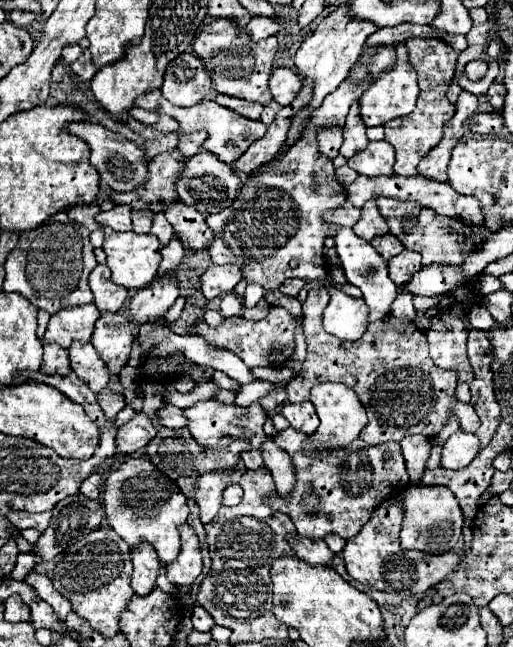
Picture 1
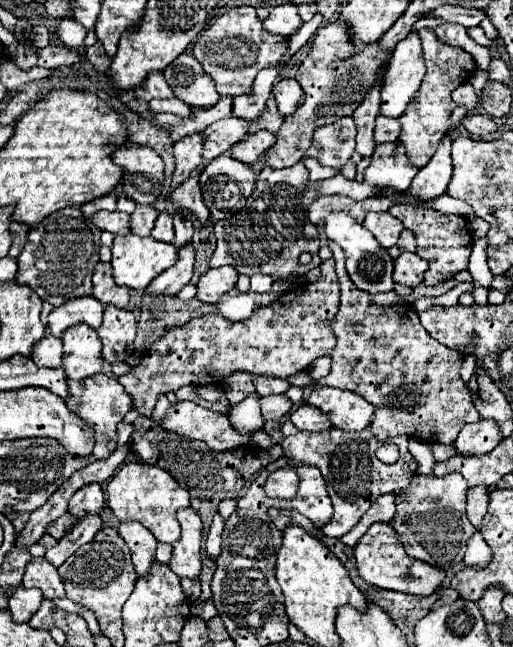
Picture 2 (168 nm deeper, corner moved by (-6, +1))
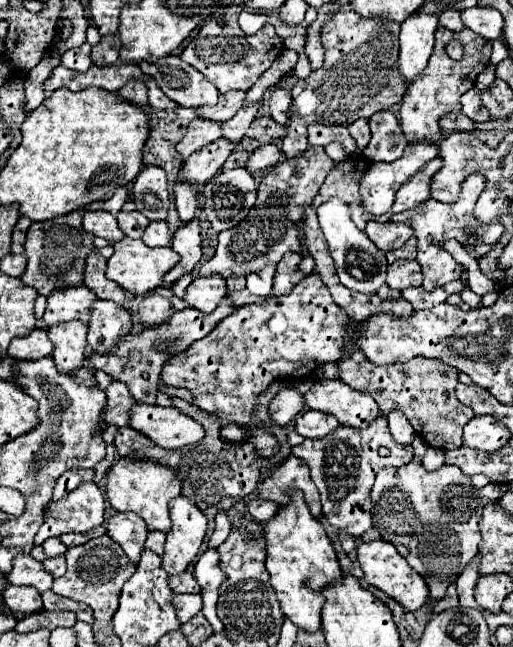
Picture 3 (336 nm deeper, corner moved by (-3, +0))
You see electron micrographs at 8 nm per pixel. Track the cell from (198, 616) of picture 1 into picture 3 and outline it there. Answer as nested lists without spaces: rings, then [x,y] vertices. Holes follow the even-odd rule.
[[[175,594],[171,604],[175,606],[177,620],[181,624],[189,622],[197,612],[201,612],[201,606],[203,606],[201,600],[199,600],[199,594],[195,594],[195,596],[191,596],[191,594]]]

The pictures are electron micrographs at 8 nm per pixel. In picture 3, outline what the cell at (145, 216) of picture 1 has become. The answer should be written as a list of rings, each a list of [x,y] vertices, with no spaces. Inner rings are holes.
[[[119,212],[117,216],[119,228],[125,232],[125,236],[129,238],[141,238],[143,236],[143,228],[147,228],[149,220],[141,216],[141,212]]]

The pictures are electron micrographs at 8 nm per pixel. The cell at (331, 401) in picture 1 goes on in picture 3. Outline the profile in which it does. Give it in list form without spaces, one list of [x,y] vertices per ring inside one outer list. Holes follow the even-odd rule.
[[[317,380],[305,394],[305,402],[311,410],[333,414],[343,426],[367,428],[377,416],[377,402],[363,392],[339,380]]]

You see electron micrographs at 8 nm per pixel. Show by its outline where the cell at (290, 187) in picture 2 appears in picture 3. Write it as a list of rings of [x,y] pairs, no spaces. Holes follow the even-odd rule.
[[[311,146],[305,156],[295,156],[271,168],[257,190],[255,208],[251,208],[249,216],[239,226],[219,234],[217,252],[207,264],[201,266],[199,276],[249,276],[251,272],[259,272],[269,262],[277,264],[285,252],[301,252],[303,244],[299,240],[299,220],[303,220],[305,208],[311,204],[331,168],[333,160],[321,146]]]

